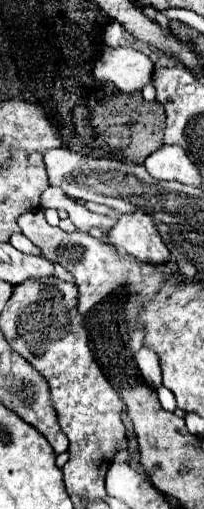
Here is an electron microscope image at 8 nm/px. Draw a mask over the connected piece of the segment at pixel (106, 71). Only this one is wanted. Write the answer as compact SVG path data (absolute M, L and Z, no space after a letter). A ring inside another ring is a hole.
M105 47L93 61L91 77L97 83L115 83L119 91L135 93L151 79L153 61L133 47Z

